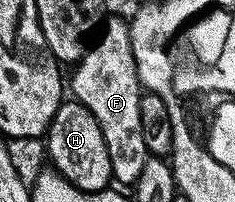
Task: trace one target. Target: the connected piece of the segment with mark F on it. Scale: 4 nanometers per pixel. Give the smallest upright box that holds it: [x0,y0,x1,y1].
[68,19,148,186]

